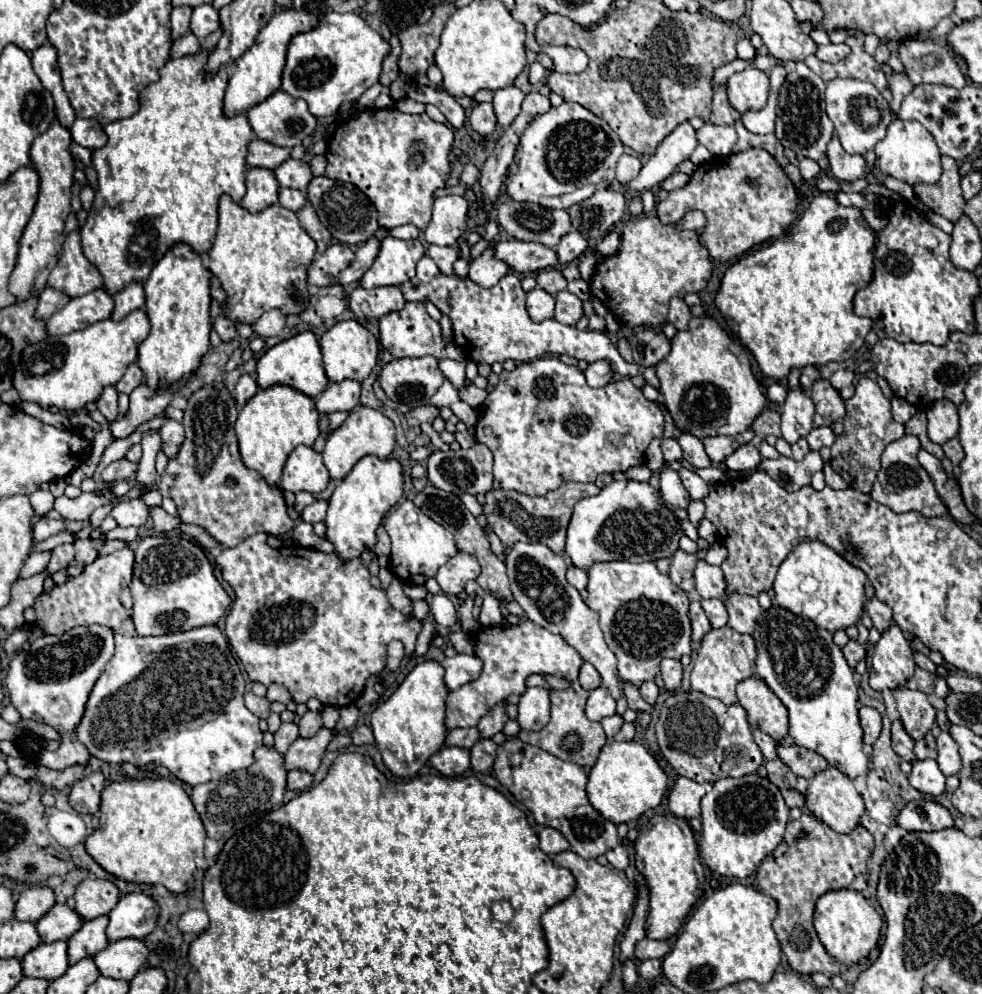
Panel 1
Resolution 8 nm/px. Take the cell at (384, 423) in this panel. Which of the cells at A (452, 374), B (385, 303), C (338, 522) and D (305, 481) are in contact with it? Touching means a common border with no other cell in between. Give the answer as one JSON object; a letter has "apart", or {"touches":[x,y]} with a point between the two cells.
{"A":"apart","B":"apart","C":{"touches":[359,460]},"D":{"touches":[325,466]}}

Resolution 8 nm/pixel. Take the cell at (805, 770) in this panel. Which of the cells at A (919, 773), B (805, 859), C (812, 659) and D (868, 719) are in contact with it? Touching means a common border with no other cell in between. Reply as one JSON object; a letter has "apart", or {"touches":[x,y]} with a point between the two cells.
{"A":"apart","B":"apart","C":{"touches":[815,752]},"D":"apart"}

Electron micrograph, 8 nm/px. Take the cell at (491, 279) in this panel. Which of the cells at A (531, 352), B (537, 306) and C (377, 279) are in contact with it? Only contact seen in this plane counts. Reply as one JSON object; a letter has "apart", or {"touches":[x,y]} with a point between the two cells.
{"A":{"touches":[484,286]},"B":"apart","C":"apart"}

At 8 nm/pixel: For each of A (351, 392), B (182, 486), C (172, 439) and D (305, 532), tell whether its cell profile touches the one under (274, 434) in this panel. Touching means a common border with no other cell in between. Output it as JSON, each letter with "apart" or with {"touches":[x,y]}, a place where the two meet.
{"A":{"touches":[315,406]},"B":{"touches":[243,462]},"C":"apart","D":"apart"}

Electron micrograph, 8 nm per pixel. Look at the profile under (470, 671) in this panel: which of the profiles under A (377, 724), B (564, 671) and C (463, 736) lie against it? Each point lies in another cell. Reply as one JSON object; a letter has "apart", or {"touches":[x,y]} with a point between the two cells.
{"A":{"touches":[443,677]},"B":{"touches":[474,678]},"C":"apart"}

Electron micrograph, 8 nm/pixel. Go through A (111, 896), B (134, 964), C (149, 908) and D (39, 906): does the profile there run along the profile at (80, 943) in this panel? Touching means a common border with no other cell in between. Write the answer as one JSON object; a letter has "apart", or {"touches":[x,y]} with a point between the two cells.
{"A":{"touches":[95,918]},"B":{"touches":[100,950]},"C":{"touches":[106,928]},"D":"apart"}

